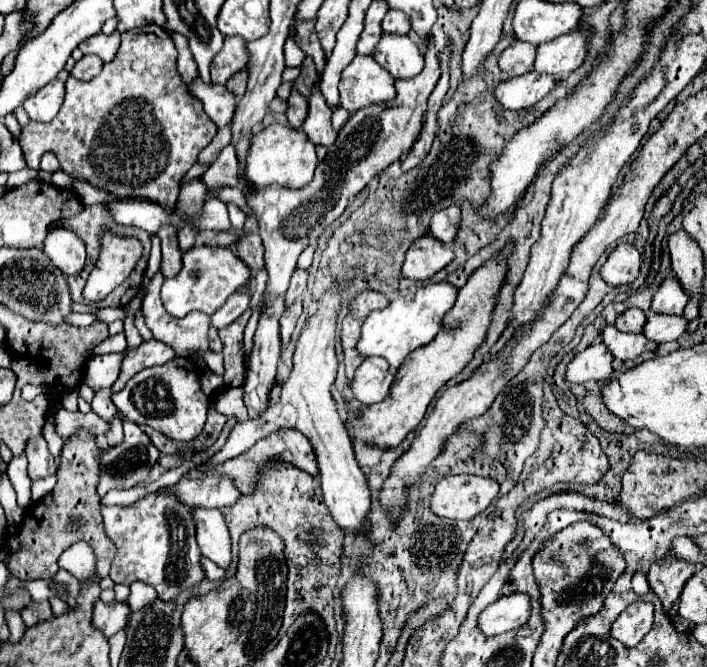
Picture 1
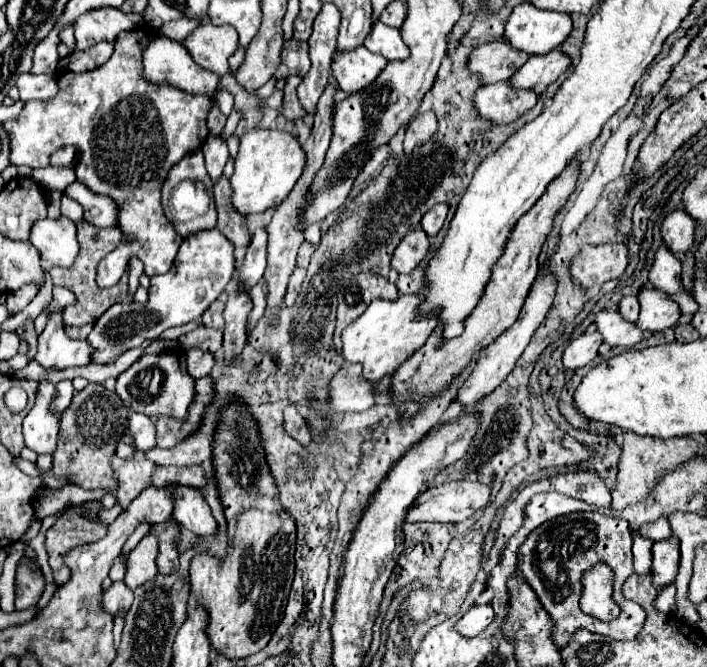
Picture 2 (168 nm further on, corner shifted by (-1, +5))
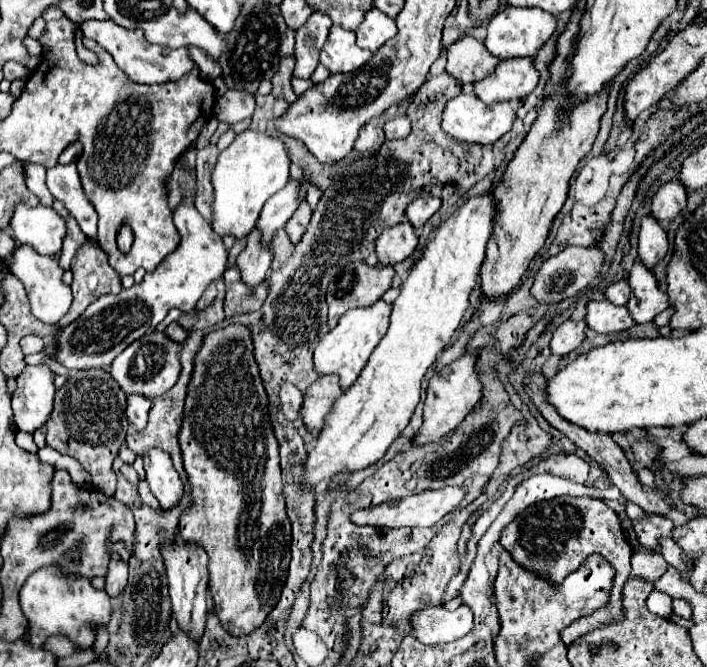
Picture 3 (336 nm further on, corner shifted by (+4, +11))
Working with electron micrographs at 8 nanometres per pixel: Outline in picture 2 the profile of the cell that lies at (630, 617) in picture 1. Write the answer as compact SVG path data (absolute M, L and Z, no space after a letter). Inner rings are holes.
M572 512L572 514L560 516L560 518L552 520L552 522L544 522L544 526L536 528L526 538L526 542L520 546L520 550L518 550L518 570L522 572L522 576L526 576L528 584L536 592L540 604L550 614L550 618L554 622L552 642L558 648L566 646L572 632L578 630L578 628L588 628L590 632L604 634L604 636L610 636L614 640L632 640L642 632L642 626L644 626L644 620L646 620L646 610L640 604L636 604L632 600L626 600L622 596L622 584L634 572L634 568L632 568L632 532L628 528L628 522L624 522L620 518L610 518L610 516L604 516L604 514L598 514L598 512ZM596 564L606 564L614 572L614 594L612 596L616 596L616 604L620 606L622 612L620 612L618 618L614 618L610 622L598 620L598 618L588 616L586 612L580 610L584 572L592 570Z

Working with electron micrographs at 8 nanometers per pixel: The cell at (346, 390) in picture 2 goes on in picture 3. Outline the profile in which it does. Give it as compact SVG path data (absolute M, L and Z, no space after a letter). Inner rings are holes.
M321 376L307 388L301 406L301 422L309 432L323 428L323 416L327 416L331 404L341 396L337 376Z

